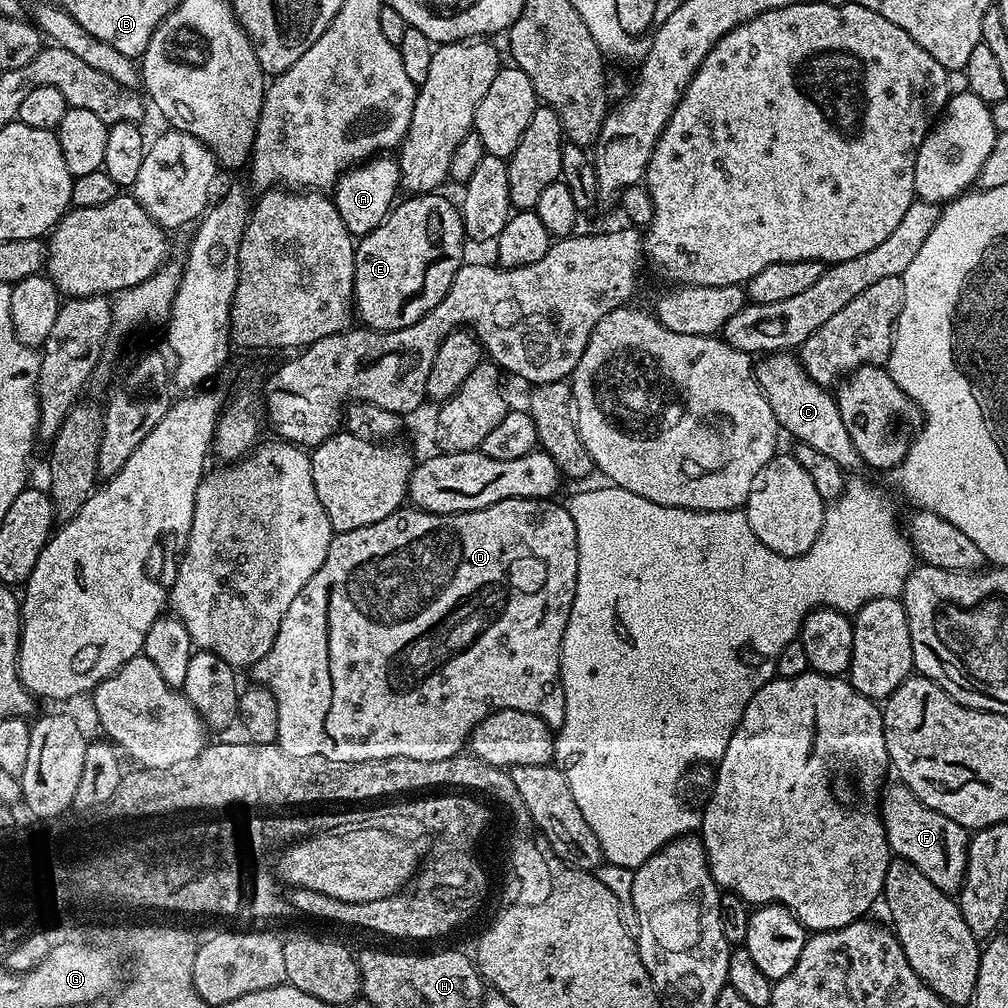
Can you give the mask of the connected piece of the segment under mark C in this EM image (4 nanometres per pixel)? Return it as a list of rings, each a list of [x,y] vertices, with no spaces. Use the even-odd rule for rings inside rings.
[[[773,352],[761,360],[764,361],[755,365],[756,380],[766,402],[770,402],[770,410],[774,410],[774,418],[781,429],[785,433],[789,432],[793,441],[814,446],[814,450],[834,458],[834,462],[838,462],[842,469],[861,467],[858,450],[854,442],[850,442],[850,434],[846,434],[842,414],[838,414],[835,395],[825,385],[814,382],[792,352]]]

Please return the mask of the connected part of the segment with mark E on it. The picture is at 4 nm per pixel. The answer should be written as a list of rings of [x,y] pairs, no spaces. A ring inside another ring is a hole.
[[[412,194],[401,199],[388,216],[370,234],[359,237],[356,244],[356,265],[354,266],[353,298],[354,312],[359,323],[374,332],[393,332],[406,326],[414,326],[450,290],[454,274],[465,263],[464,223],[460,217],[459,207],[451,204],[441,194]]]

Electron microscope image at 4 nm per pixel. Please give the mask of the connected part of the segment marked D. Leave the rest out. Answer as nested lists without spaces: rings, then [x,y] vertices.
[[[506,498],[482,510],[454,514],[434,514],[421,512],[415,506],[401,506],[370,526],[335,533],[330,550],[326,550],[326,562],[322,562],[314,578],[298,590],[298,598],[290,602],[290,610],[286,618],[282,618],[274,646],[270,646],[263,658],[250,668],[256,679],[253,681],[268,688],[278,702],[278,734],[286,754],[294,758],[321,756],[330,762],[370,762],[390,758],[438,762],[442,758],[461,755],[477,724],[492,712],[507,708],[541,716],[549,728],[559,730],[566,714],[564,687],[560,681],[560,647],[578,578],[578,534],[567,507],[556,502],[552,498]]]

